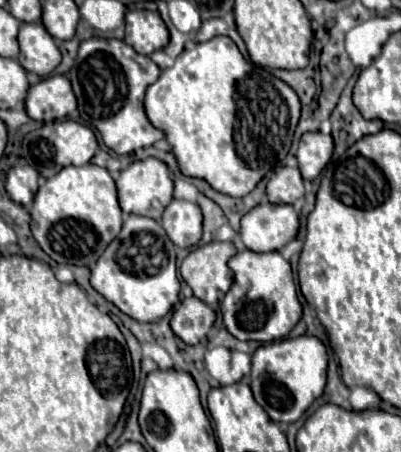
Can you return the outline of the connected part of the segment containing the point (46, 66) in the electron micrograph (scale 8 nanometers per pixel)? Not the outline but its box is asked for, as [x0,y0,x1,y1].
[19,22,61,76]

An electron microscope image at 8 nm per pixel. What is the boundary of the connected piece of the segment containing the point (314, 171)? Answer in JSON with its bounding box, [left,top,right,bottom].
[297,132,333,180]

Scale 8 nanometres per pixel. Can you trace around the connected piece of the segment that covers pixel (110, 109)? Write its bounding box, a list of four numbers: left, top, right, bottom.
[69,36,165,154]

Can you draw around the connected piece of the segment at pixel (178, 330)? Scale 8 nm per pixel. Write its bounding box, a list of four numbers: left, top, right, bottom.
[171,298,215,344]

